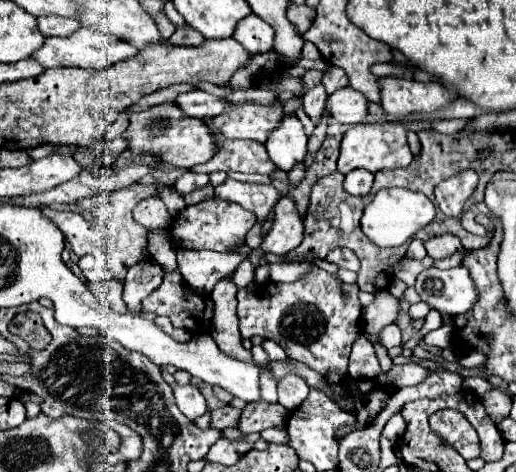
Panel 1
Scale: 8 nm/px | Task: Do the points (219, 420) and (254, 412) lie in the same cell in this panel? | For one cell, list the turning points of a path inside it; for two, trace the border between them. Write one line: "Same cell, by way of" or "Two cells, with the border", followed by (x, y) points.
Two cells, with the border (238, 429), (238, 424), (240, 418), (242, 417), (243, 409)

